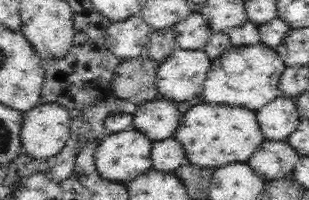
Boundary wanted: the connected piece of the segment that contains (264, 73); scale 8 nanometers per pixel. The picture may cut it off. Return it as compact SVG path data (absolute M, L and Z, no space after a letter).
M261 42L252 46L232 48L226 54L222 54L218 60L212 62L208 78L204 82L204 92L202 92L204 102L238 104L238 106L246 106L250 110L260 110L262 106L266 106L278 98L278 94L280 94L278 80L285 68L275 50Z

